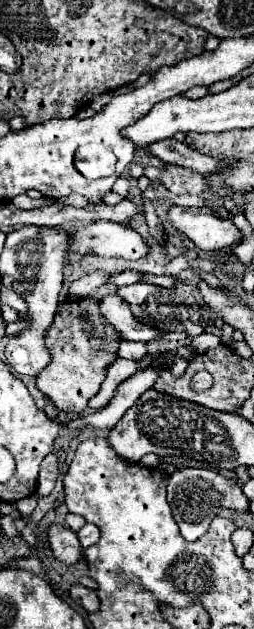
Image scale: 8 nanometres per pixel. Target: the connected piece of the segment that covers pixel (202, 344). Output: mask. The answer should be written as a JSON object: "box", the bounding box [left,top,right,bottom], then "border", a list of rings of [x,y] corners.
{"box":[192,333,220,353],"border":[[[202,333],[202,335],[198,335],[198,337],[192,339],[192,347],[194,347],[198,353],[204,353],[204,351],[208,351],[208,349],[212,349],[212,347],[218,347],[218,345],[220,345],[220,337],[210,335],[210,333]]]}

